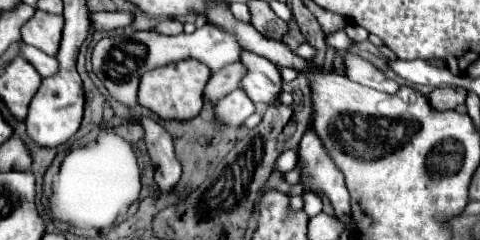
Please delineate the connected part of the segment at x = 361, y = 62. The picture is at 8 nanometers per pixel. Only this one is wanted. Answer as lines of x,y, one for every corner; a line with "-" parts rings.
345,53
343,67
345,67
345,75
351,81
361,83
365,87
371,87
371,89
377,89
383,93
395,93
399,89
399,85
393,79
387,79
371,61
367,61
355,53

